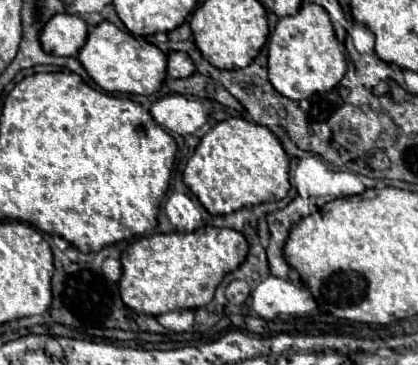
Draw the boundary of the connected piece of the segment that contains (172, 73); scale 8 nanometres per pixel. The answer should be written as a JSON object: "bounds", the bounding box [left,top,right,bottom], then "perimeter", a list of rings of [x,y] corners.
{"bounds":[167,53,193,77],"perimeter":[[[169,53],[167,57],[167,77],[187,77],[193,73],[193,61],[185,53]]]}

